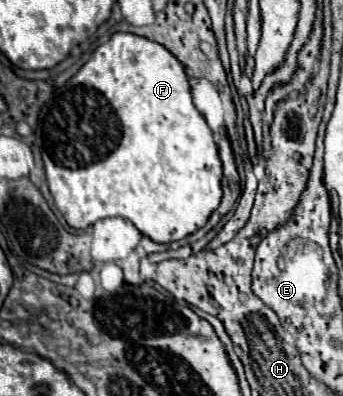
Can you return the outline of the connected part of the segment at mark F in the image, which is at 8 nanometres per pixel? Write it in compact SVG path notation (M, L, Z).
M115 33L115 35L111 35L111 39L107 43L97 47L93 51L91 59L79 69L79 73L67 81L67 85L61 89L59 95L53 97L53 107L41 109L39 127L37 127L35 135L37 135L37 145L43 153L47 185L53 195L55 207L61 211L61 215L73 229L85 229L105 217L123 217L123 219L129 219L143 235L147 235L149 239L155 239L155 243L171 243L171 241L179 241L179 239L195 233L197 229L201 229L207 223L207 219L211 217L211 213L219 207L221 159L217 153L217 145L213 141L213 133L211 133L205 117L193 105L191 85L189 85L189 79L187 79L185 69L179 63L179 59L173 53L169 53L163 45L159 45L147 37L139 37L133 33Z

